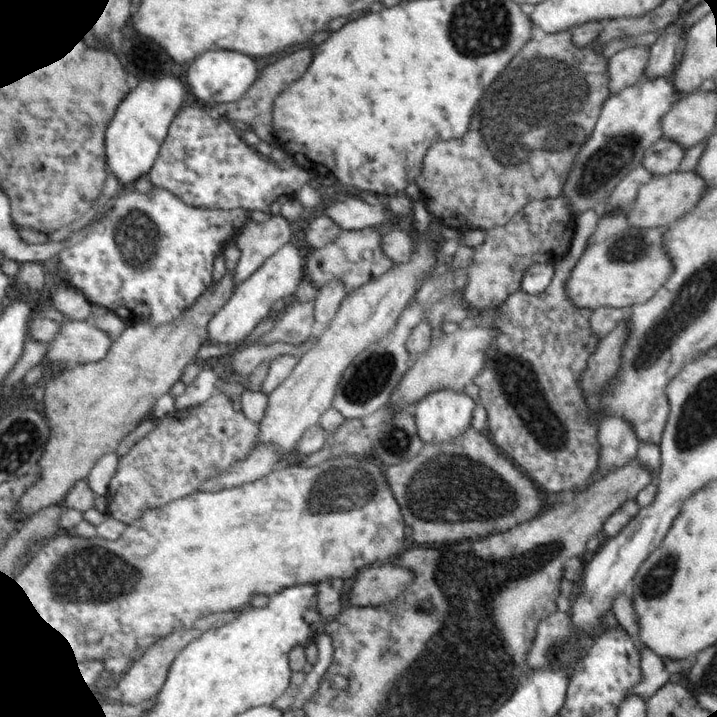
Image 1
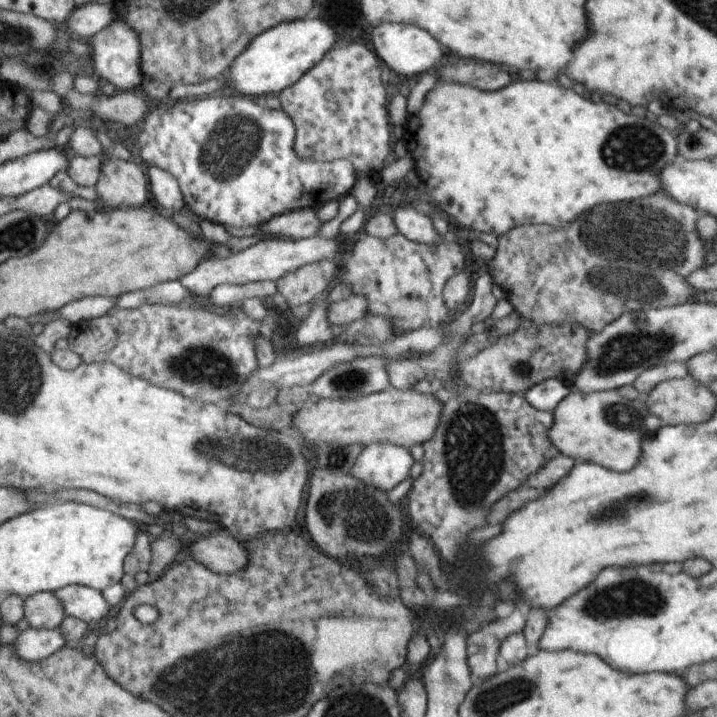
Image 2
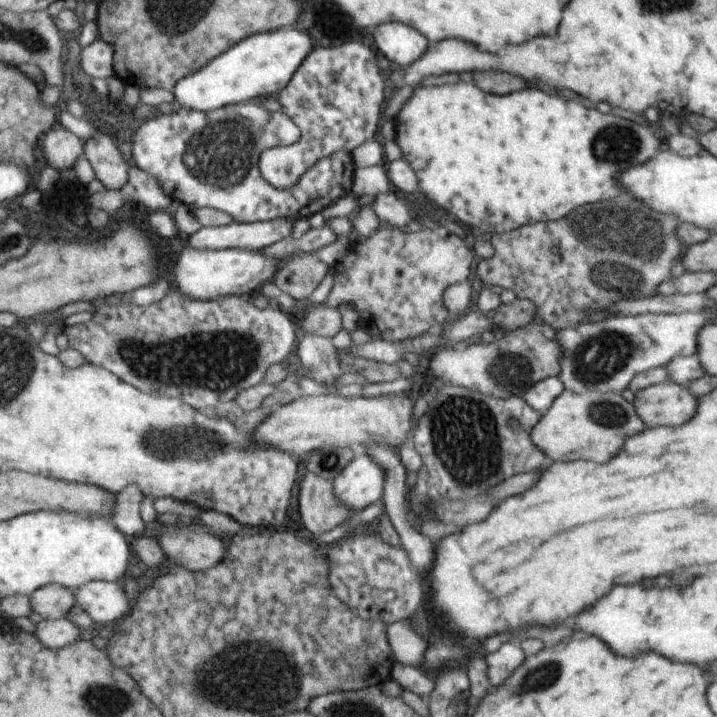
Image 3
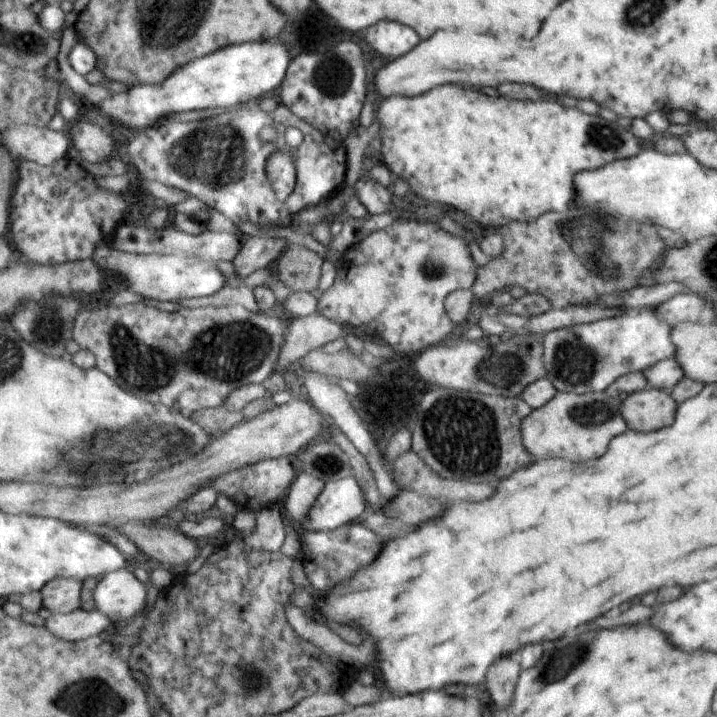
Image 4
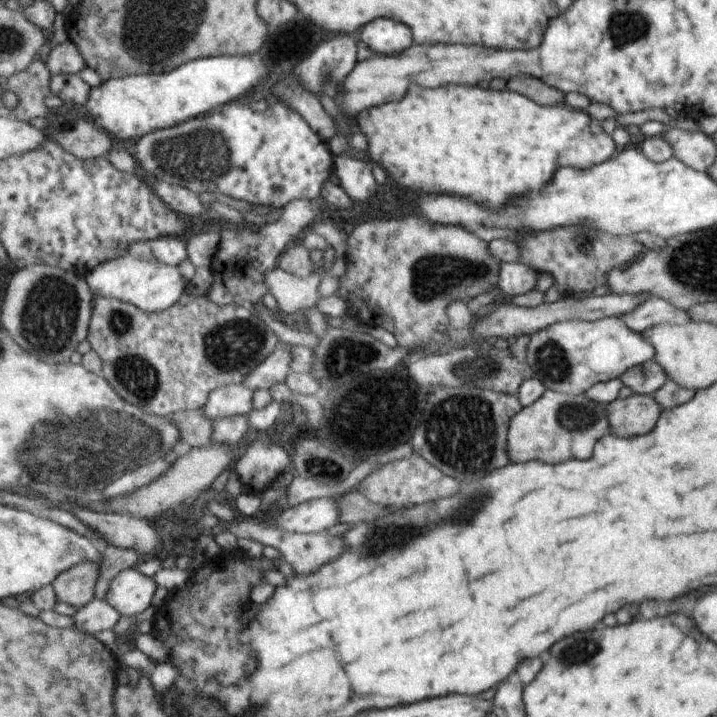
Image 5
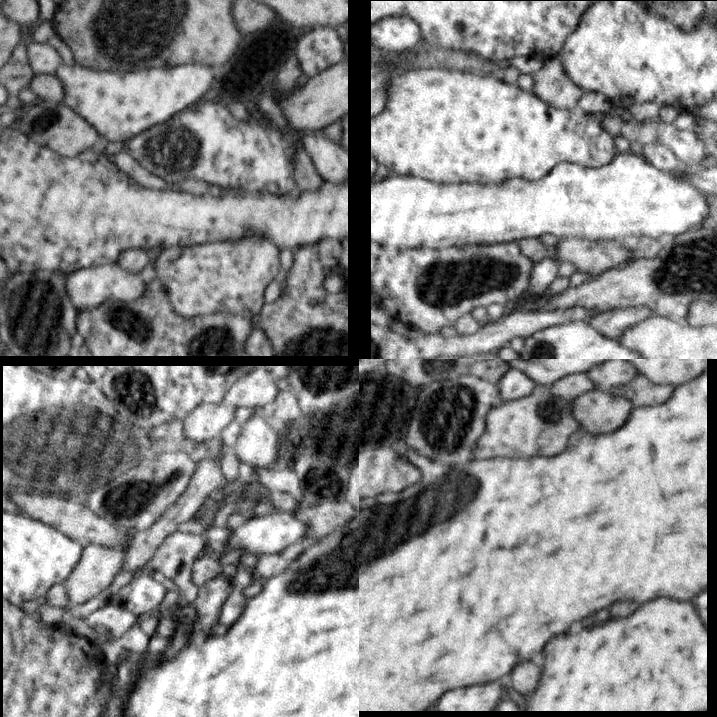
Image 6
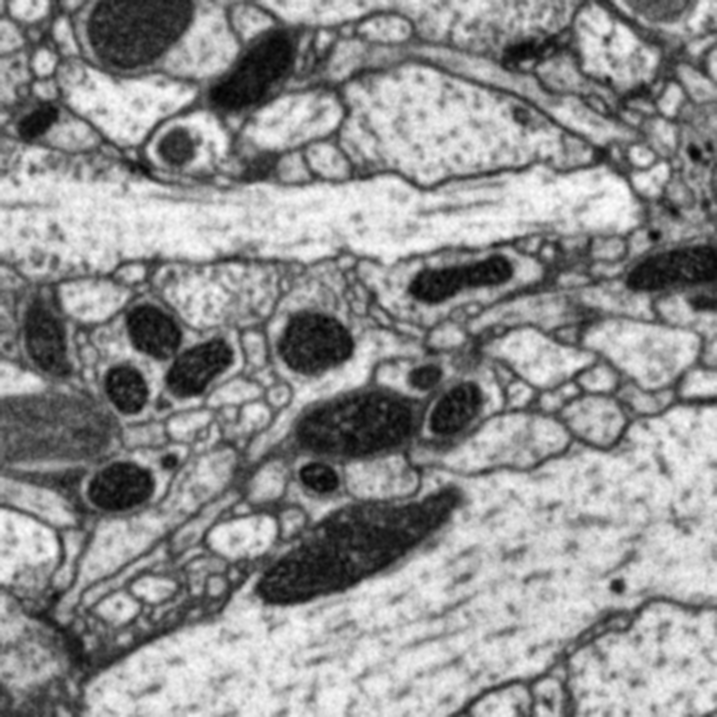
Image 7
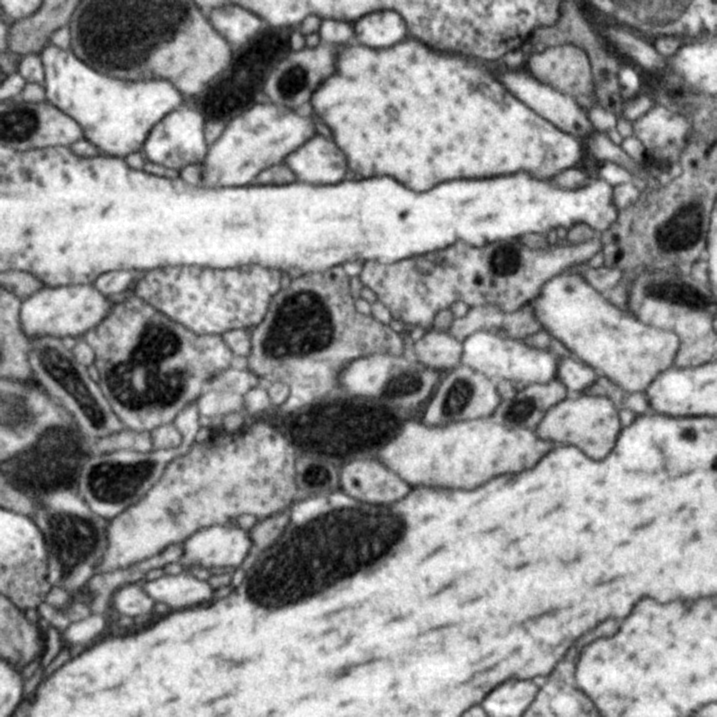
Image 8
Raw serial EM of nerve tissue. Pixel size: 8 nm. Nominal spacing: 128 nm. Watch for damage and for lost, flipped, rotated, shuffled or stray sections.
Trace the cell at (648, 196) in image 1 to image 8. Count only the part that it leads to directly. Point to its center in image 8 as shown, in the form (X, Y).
(591, 422)

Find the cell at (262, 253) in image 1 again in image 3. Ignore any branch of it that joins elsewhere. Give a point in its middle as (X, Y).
(256, 236)

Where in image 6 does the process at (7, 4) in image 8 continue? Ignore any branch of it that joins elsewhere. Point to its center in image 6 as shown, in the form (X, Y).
(21, 7)

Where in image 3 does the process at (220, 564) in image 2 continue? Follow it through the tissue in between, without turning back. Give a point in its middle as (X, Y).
(190, 547)

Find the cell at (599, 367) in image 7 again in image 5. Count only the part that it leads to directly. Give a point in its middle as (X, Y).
(645, 380)

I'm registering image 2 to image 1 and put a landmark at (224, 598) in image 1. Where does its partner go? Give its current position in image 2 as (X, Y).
(112, 480)

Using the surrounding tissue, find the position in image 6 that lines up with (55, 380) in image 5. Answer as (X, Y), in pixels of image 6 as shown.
(57, 387)

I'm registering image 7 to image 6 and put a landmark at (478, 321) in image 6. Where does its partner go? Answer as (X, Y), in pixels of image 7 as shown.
(466, 320)

